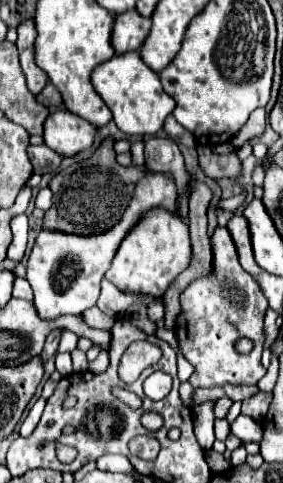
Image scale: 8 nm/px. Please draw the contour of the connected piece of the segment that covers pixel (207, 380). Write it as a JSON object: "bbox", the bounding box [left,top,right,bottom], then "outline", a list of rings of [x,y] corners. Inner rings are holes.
{"bbox":[177,227,267,387],"outline":[[[217,227],[213,233],[213,273],[209,277],[193,281],[181,295],[181,315],[177,319],[177,337],[183,355],[193,365],[193,375],[189,383],[193,387],[215,387],[215,385],[257,385],[259,379],[265,375],[265,369],[261,367],[261,351],[263,351],[263,317],[267,311],[265,295],[261,293],[261,287],[245,269],[241,269],[241,263],[237,261],[237,249],[233,249],[233,239],[229,237],[229,229]],[[247,337],[253,341],[253,351],[249,355],[239,355],[235,351],[235,343]]]}

